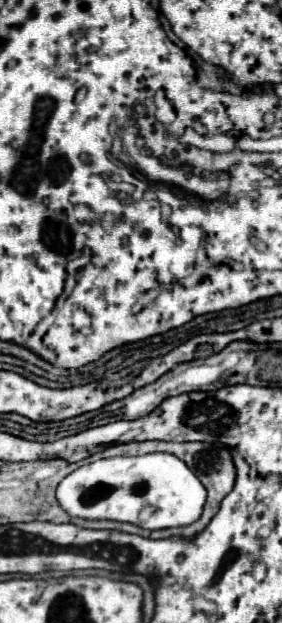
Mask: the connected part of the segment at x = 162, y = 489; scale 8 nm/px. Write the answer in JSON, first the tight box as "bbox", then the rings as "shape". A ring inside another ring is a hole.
{"bbox":[56,454,206,530],"shape":[[[174,454],[118,456],[84,464],[68,474],[56,490],[60,506],[78,518],[130,522],[146,530],[178,528],[196,522],[206,504],[206,488]],[[146,488],[144,494],[138,490]]]}

